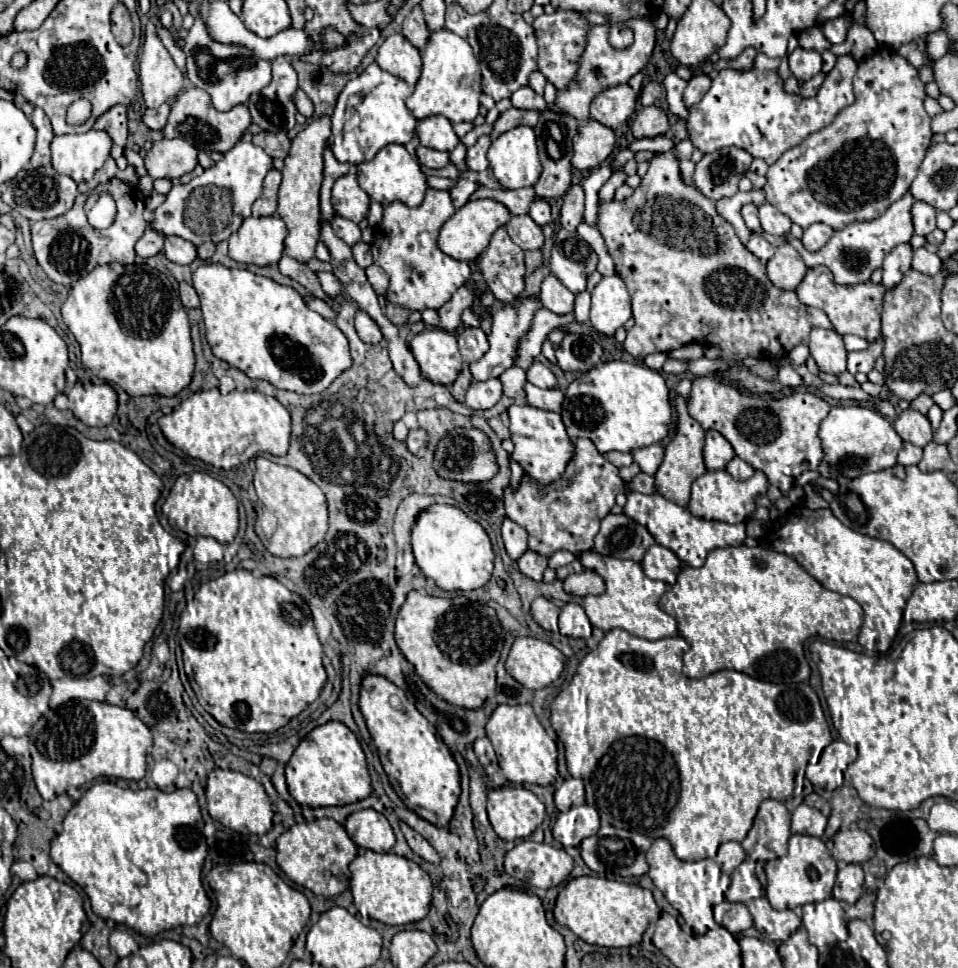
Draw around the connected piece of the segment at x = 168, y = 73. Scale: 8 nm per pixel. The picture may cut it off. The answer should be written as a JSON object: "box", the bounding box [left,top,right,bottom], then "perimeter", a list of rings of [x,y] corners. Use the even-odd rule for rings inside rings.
{"box":[138,22,184,108],"perimeter":[[[154,22],[146,24],[138,72],[142,98],[148,108],[158,108],[164,102],[172,102],[184,88],[182,72],[160,42]]]}

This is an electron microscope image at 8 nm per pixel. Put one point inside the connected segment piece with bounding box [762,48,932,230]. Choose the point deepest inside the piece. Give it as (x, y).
(866, 159)

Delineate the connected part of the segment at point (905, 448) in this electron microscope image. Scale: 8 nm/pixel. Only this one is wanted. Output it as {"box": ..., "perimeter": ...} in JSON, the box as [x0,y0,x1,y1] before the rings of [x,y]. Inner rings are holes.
{"box":[898,444,922,466],"perimeter":[[[902,444],[900,452],[898,452],[898,464],[902,466],[912,466],[912,464],[918,464],[922,458],[922,448],[914,446],[914,444]]]}

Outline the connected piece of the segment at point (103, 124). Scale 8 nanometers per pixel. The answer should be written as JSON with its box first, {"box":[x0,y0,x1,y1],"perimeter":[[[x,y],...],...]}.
{"box":[96,106,128,146],"perimeter":[[[114,106],[110,108],[106,114],[102,114],[96,124],[96,130],[104,130],[114,144],[124,146],[126,144],[126,136],[128,136],[128,126],[126,126],[126,108],[124,106]]]}

